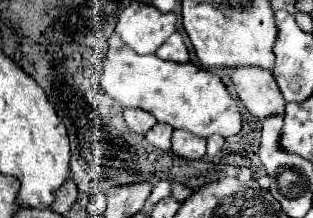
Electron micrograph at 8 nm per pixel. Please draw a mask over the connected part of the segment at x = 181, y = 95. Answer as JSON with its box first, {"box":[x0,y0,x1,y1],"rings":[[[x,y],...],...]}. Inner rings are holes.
{"box":[101,33,241,137],"rings":[[[117,33],[109,39],[109,51],[101,71],[101,86],[105,95],[121,107],[139,107],[151,113],[157,121],[169,123],[173,129],[185,129],[199,137],[209,137],[213,133],[229,137],[241,131],[239,105],[227,93],[219,75],[193,63],[163,61],[155,53],[137,55],[131,47],[123,45]]]}

